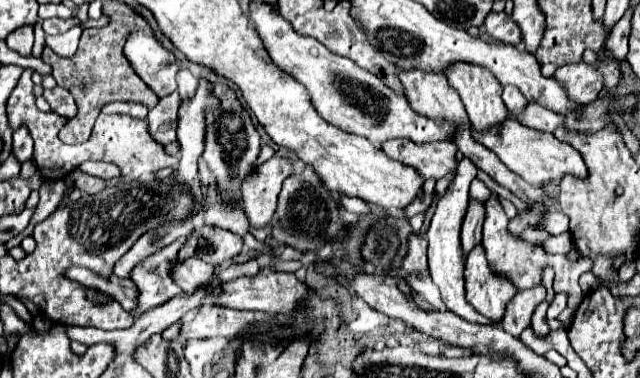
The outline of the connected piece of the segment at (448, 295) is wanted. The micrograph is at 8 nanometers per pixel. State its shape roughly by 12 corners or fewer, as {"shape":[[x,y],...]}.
{"shape":[[468,158],[438,200],[428,266],[442,302],[468,322],[490,324],[464,298],[460,226],[478,168]]}

